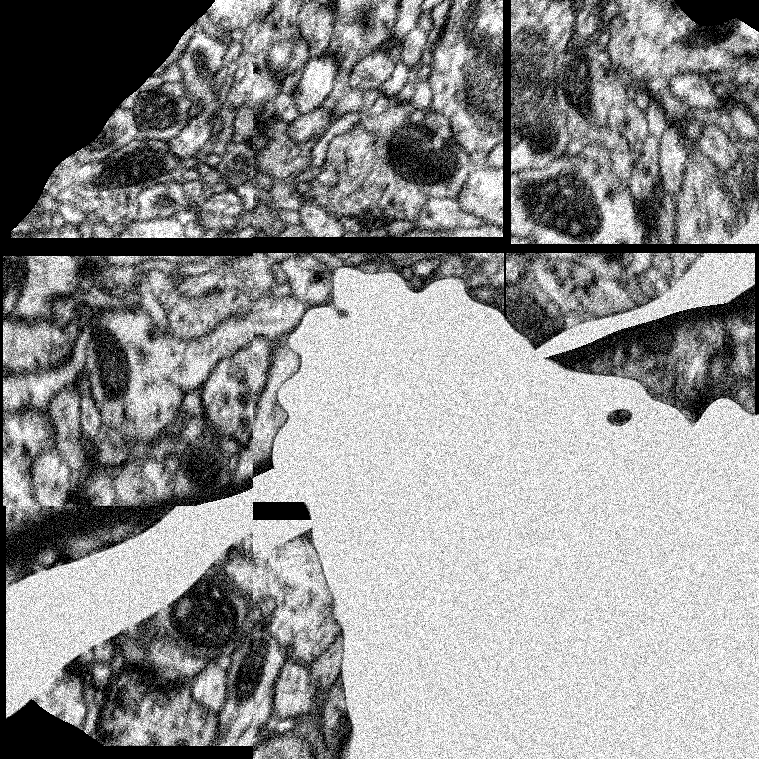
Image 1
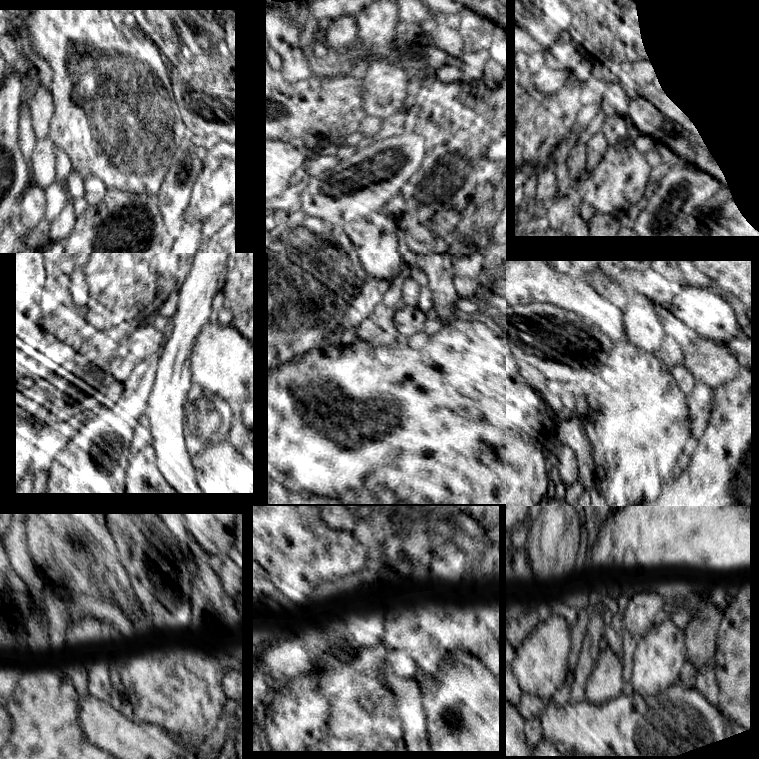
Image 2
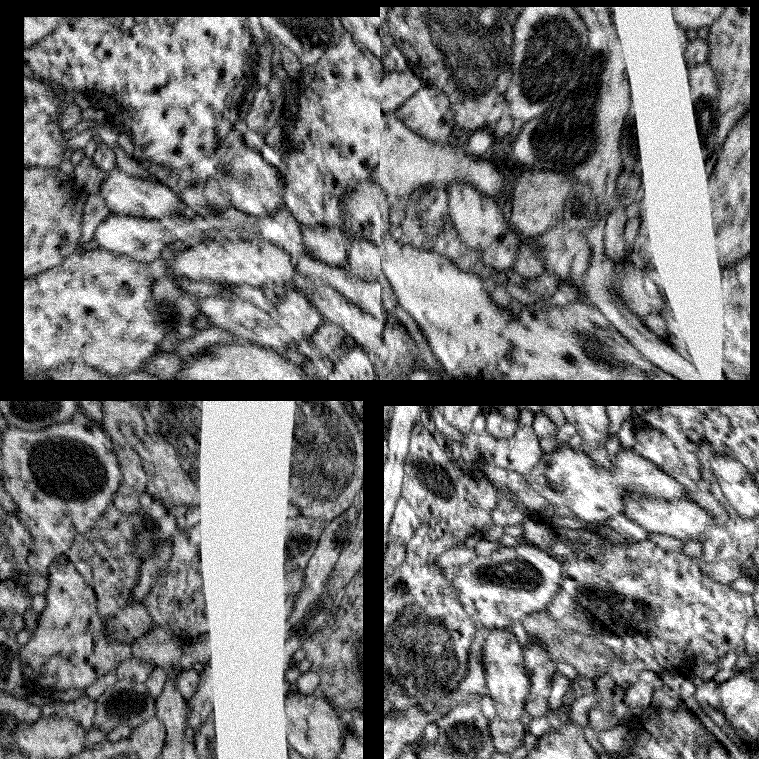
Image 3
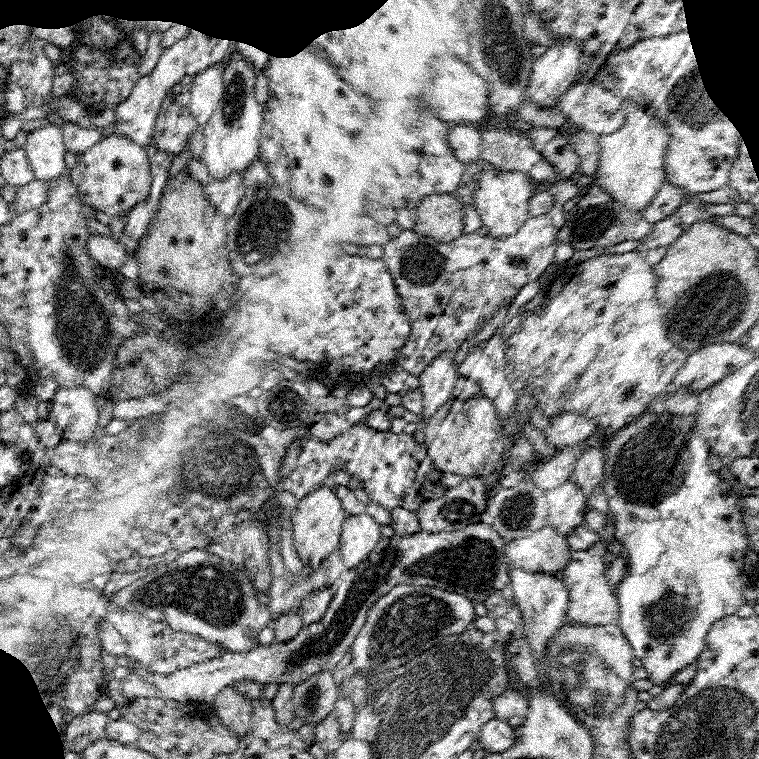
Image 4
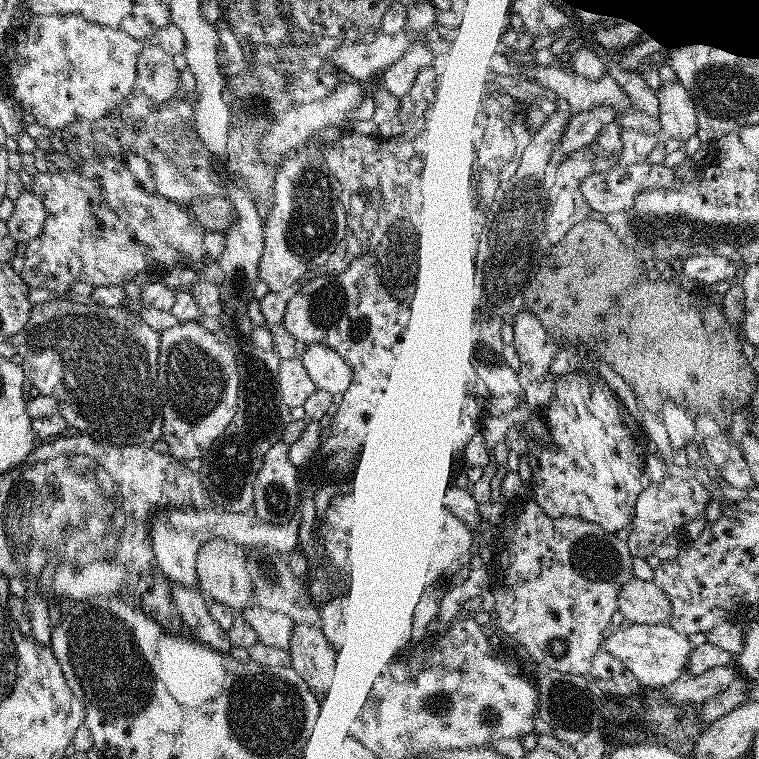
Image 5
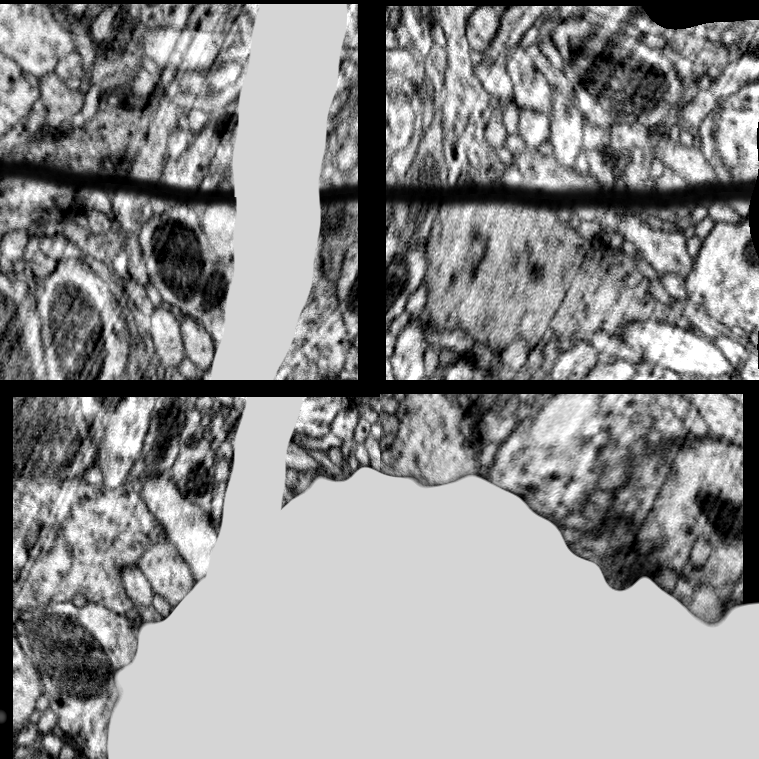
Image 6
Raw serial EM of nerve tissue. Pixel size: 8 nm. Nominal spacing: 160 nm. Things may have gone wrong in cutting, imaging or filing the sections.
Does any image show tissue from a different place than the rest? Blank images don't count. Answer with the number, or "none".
none

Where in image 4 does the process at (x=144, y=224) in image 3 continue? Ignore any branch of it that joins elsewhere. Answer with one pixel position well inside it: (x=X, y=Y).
(x=488, y=362)

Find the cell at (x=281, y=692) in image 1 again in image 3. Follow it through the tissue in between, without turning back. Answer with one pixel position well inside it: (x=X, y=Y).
(x=643, y=294)

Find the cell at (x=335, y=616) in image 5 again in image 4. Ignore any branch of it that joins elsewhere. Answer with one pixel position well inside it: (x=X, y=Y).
(x=566, y=430)

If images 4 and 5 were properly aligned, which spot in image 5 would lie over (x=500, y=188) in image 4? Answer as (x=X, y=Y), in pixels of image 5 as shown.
(x=646, y=652)

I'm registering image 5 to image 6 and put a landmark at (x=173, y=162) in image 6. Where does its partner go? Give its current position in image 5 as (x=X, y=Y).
(x=319, y=162)

